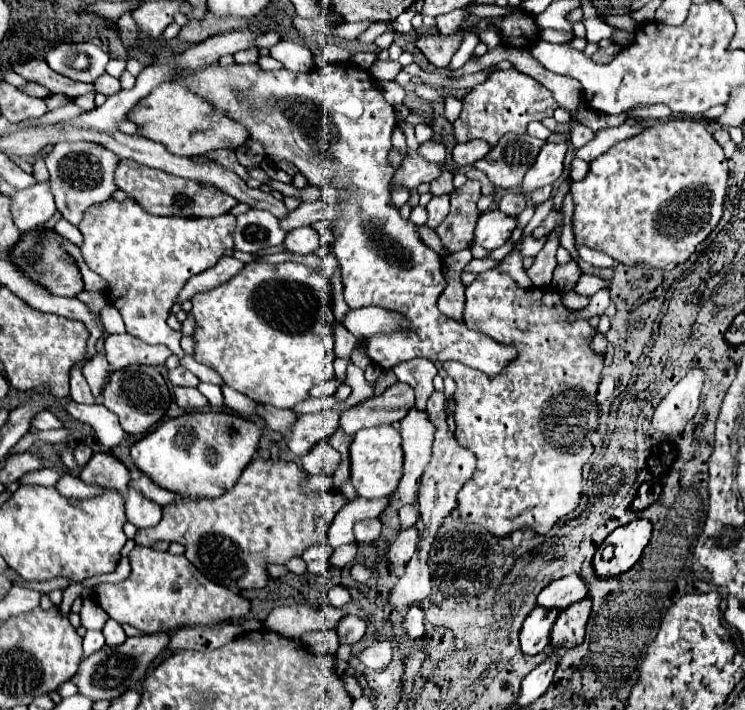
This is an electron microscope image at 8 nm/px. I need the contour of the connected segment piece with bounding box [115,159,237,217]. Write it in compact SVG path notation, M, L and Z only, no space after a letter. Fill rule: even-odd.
M123 159L115 171L117 187L123 189L131 199L135 199L147 213L153 215L185 215L185 217L217 217L229 213L231 207L237 205L233 197L213 189L211 185L199 185L197 181L189 181L177 175L169 175L159 169L151 169L139 165L135 161Z

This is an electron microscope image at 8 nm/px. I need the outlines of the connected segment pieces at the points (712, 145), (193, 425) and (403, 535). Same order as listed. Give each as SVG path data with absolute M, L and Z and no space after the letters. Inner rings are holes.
M671 119L667 123L647 127L641 135L625 139L613 145L607 153L593 159L589 169L591 171L583 181L575 181L571 185L571 195L575 201L575 243L605 251L623 265L661 269L681 265L721 221L729 179L727 157L701 121Z
M185 413L177 419L165 421L155 431L151 431L143 439L139 439L131 447L131 459L141 473L145 473L155 485L159 485L167 491L173 491L185 499L197 499L197 497L213 499L213 497L219 497L221 493L233 489L241 471L251 463L251 459L257 451L259 437L261 437L259 427L247 419L237 417L237 415L229 415L229 413Z
M415 527L407 529L407 531L401 531L395 539L395 543L389 547L389 561L399 567L399 565L407 565L409 559L413 557L415 553L415 547L417 547L417 539L419 539L419 533Z

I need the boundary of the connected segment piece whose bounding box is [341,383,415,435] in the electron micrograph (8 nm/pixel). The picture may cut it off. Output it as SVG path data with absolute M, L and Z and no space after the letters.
M395 383L381 397L371 397L341 413L341 427L353 435L359 429L383 423L401 421L413 407L413 389L405 383Z

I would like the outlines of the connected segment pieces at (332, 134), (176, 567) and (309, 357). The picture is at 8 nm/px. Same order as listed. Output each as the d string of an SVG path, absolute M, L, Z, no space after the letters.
M257 63L247 65L207 65L205 69L193 73L181 73L175 77L177 83L185 85L189 91L201 95L209 101L211 107L227 115L229 119L241 123L251 141L257 141L265 147L265 155L271 161L291 161L309 185L321 189L321 199L325 201L325 221L331 227L335 237L333 253L341 265L341 281L345 287L345 303L349 307L367 307L377 305L387 311L401 313L409 323L405 331L395 331L387 335L371 335L363 341L369 359L381 369L393 369L401 361L411 361L425 357L429 361L459 361L473 369L483 371L489 377L495 377L517 357L517 349L501 345L487 335L471 331L463 321L445 317L437 309L437 299L445 289L441 257L429 249L417 231L417 225L403 219L399 209L391 203L389 181L393 179L395 169L389 165L387 155L391 151L391 133L397 125L395 109L389 105L377 81L363 69L355 65L327 65L323 69L315 67L305 73L293 73L287 69L263 71Z
M135 547L129 553L131 573L115 585L97 585L97 603L117 623L127 623L145 635L159 631L175 631L185 625L217 625L241 619L249 613L249 601L231 589L205 579L185 555L153 551L151 547Z
M247 263L227 283L201 291L191 297L195 319L195 359L215 369L223 381L235 391L247 395L255 403L291 409L295 403L309 397L309 389L331 379L333 373L333 311L327 281L313 269L299 263Z

